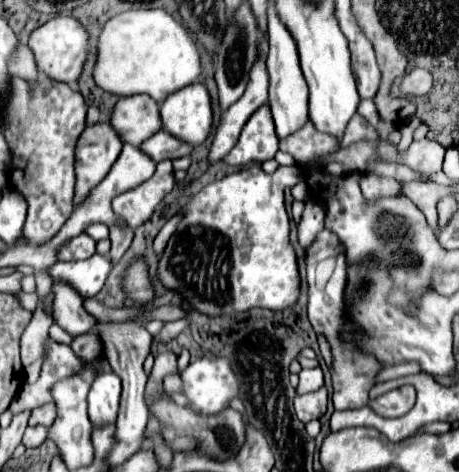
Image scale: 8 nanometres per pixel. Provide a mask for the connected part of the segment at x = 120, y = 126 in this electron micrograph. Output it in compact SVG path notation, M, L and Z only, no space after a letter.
M146 94L120 98L112 110L110 124L124 144L140 146L148 136L162 130L160 106Z

